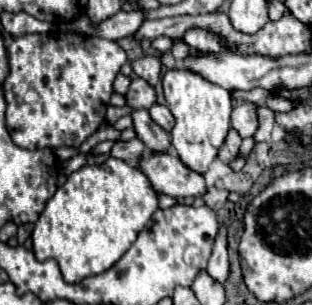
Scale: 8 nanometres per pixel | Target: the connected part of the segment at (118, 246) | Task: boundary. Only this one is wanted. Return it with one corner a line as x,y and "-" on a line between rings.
108,158
104,164
88,164
76,172
72,172
64,186
56,190
56,194
46,202
44,212
32,230
32,252
36,260
56,260
60,272
66,282
82,282
88,276
102,274
110,266
114,266
122,254
132,246
140,230
150,222
152,214
158,210
158,194
152,190
148,178
134,166

